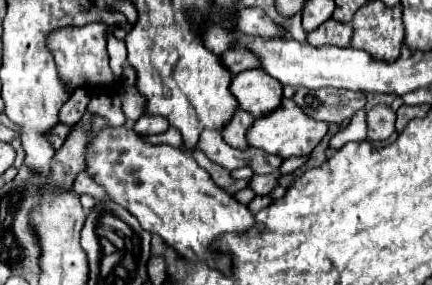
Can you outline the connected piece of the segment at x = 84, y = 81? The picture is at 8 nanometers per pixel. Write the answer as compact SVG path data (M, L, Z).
M88 23L82 27L60 27L58 31L52 31L46 39L50 53L56 59L56 67L58 73L62 75L62 83L66 83L66 87L70 87L70 95L80 89L86 87L104 87L110 93L118 93L122 87L122 81L112 73L110 69L110 57L106 51L106 33L108 33L108 25L106 23Z

